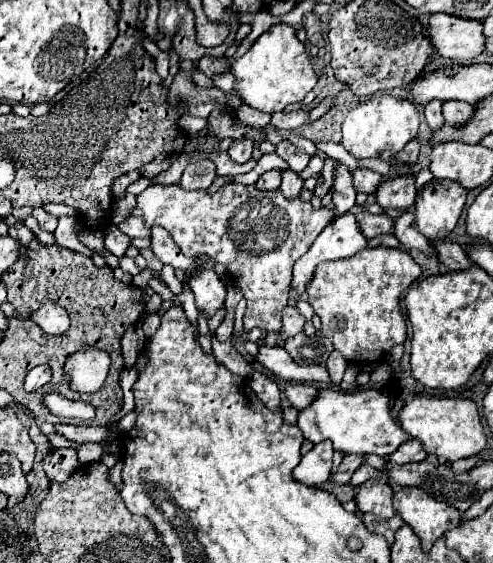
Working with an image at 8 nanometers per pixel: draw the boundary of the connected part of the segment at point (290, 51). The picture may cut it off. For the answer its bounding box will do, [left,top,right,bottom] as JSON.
[231,24,317,112]

